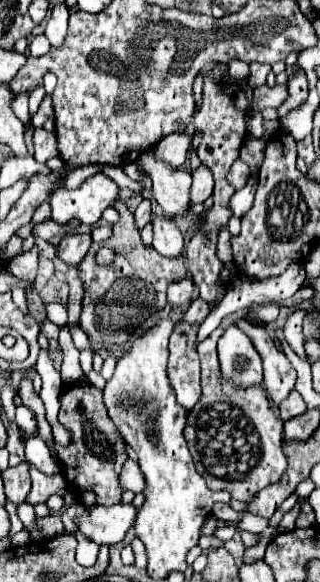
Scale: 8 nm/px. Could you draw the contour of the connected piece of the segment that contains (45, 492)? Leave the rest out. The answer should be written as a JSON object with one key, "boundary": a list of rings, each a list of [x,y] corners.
{"boundary":[[[30,467],[30,475],[32,475],[32,489],[26,497],[26,503],[30,503],[30,505],[46,503],[50,495],[68,491],[66,479],[60,473],[58,475],[44,475],[36,467]]]}

